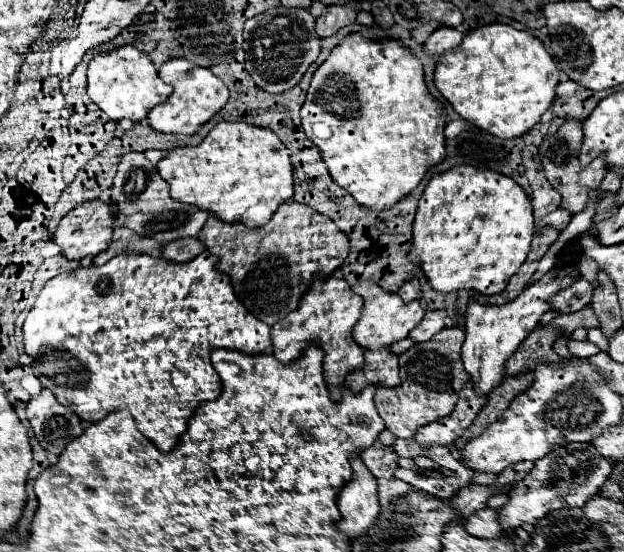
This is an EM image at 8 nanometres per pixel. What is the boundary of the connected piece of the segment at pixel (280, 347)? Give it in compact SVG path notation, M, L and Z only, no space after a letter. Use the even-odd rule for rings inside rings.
M333 275L313 277L311 287L307 289L305 297L301 297L299 301L299 307L271 327L273 355L279 361L289 363L299 357L305 343L315 341L325 353L323 371L327 385L331 389L339 387L345 375L353 369L359 369L359 365L363 363L365 349L361 349L361 345L353 341L353 325L357 323L361 309L363 309L363 297L353 293L353 289L343 277L333 277Z

